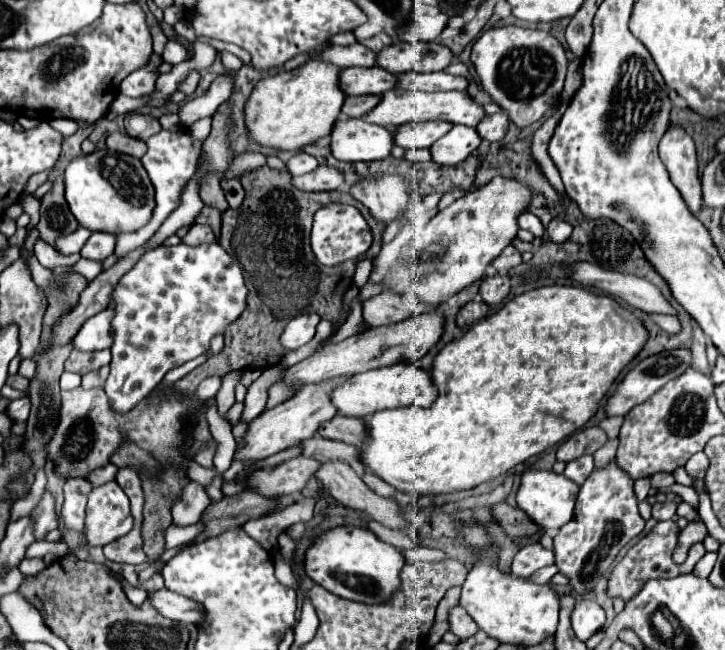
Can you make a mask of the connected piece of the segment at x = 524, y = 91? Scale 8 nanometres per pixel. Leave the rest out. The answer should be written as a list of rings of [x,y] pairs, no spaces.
[[[501,26],[483,32],[473,44],[471,62],[475,64],[483,88],[519,128],[545,116],[555,104],[555,98],[559,98],[567,74],[567,56],[561,42],[549,32],[519,26]]]

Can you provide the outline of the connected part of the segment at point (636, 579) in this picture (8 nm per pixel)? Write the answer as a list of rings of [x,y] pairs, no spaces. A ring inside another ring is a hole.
[[[673,520],[657,522],[657,526],[647,536],[643,536],[637,544],[633,544],[627,550],[627,554],[623,556],[623,560],[613,568],[613,572],[607,578],[607,596],[611,600],[623,598],[625,602],[629,602],[633,596],[639,594],[641,586],[647,580],[653,580],[653,578],[675,578],[675,576],[681,576],[681,574],[691,574],[695,564],[705,556],[705,546],[703,544],[693,544],[693,548],[689,550],[689,558],[683,564],[675,564],[671,560],[671,554],[673,554],[675,546],[677,546],[677,536],[679,536],[679,528],[677,528],[677,524]]]

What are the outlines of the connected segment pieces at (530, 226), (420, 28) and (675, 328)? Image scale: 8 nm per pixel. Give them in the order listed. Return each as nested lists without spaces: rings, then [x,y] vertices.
[[[523,212],[523,214],[521,214],[519,226],[521,226],[521,228],[525,228],[525,230],[529,230],[529,232],[533,232],[537,238],[541,238],[541,236],[543,236],[543,232],[545,232],[543,222],[541,222],[535,214],[531,214],[531,212]]]
[[[415,2],[413,20],[405,30],[399,30],[399,38],[409,40],[409,42],[417,42],[417,40],[433,42],[443,32],[447,22],[449,22],[449,16],[443,14],[437,6]]]
[[[651,316],[655,320],[655,324],[659,324],[665,332],[669,334],[679,334],[681,332],[681,324],[677,318],[669,318],[669,316]]]

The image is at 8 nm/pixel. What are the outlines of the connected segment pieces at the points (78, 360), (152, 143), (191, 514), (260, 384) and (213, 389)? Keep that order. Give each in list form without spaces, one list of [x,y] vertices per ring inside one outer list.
[[[73,350],[69,360],[65,362],[65,370],[67,372],[75,372],[75,374],[87,374],[93,370],[99,370],[101,366],[111,362],[111,352],[109,350],[97,350],[97,352],[81,352],[81,350]]]
[[[161,130],[159,134],[151,136],[147,140],[147,154],[141,158],[153,186],[155,186],[155,210],[153,210],[153,218],[147,226],[143,226],[141,230],[135,230],[135,232],[129,232],[129,234],[119,234],[117,236],[117,244],[115,244],[115,256],[121,258],[125,256],[129,250],[135,250],[137,246],[141,246],[145,240],[149,240],[157,228],[165,222],[165,218],[179,206],[179,200],[181,200],[181,194],[183,194],[183,188],[187,186],[189,178],[195,174],[197,170],[197,158],[199,158],[199,152],[201,152],[201,142],[195,142],[187,130],[179,130],[179,132],[167,132],[167,130]]]
[[[189,482],[183,488],[181,500],[173,506],[173,526],[189,526],[201,520],[201,514],[209,506],[209,496],[203,486],[197,482]]]
[[[273,366],[269,370],[263,370],[261,376],[249,386],[247,390],[247,398],[245,398],[245,412],[243,412],[243,418],[241,420],[247,420],[251,422],[253,418],[257,418],[263,410],[265,410],[265,404],[267,404],[267,398],[269,398],[269,388],[279,382],[281,374],[287,370],[287,366]]]
[[[209,376],[209,378],[205,378],[205,380],[199,384],[199,388],[197,388],[197,392],[195,392],[195,398],[201,400],[201,402],[205,402],[207,398],[213,398],[213,396],[217,394],[219,386],[221,386],[221,378],[219,378],[219,376]]]

